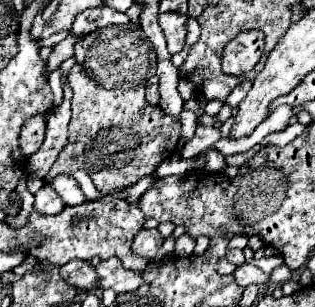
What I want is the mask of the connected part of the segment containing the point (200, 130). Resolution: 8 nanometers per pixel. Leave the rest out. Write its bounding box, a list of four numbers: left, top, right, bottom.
[181,121,229,157]

